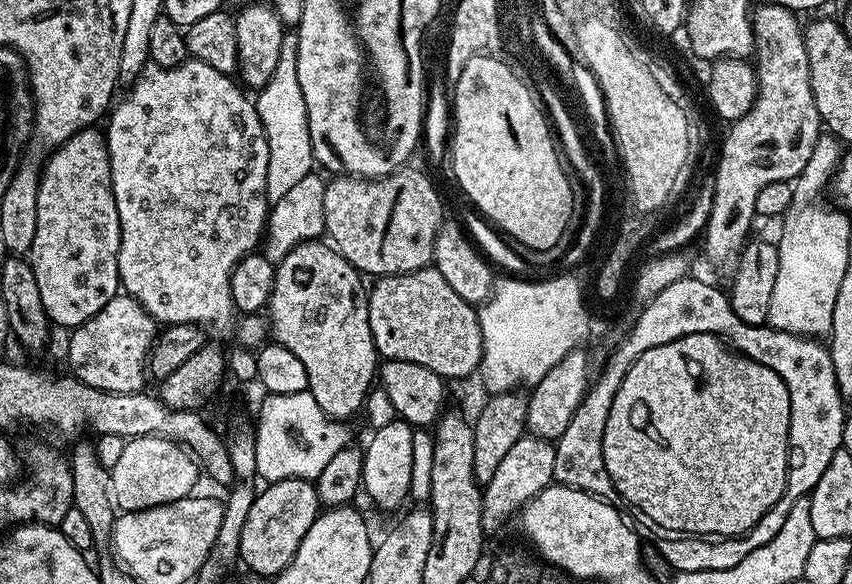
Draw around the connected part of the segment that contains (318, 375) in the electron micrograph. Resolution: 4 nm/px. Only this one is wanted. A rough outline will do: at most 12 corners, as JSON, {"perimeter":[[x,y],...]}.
{"perimeter":[[331,243],[276,265],[273,341],[351,421],[378,376],[365,277]]}

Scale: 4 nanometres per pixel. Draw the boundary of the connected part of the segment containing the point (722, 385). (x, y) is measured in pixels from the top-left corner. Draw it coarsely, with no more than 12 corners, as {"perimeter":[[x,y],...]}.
{"perimeter":[[715,331],[646,348],[602,454],[668,534],[782,498],[790,390]]}

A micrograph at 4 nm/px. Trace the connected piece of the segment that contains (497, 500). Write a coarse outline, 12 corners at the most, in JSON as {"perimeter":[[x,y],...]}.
{"perimeter":[[521,436],[482,488],[485,529],[553,483],[553,441]]}

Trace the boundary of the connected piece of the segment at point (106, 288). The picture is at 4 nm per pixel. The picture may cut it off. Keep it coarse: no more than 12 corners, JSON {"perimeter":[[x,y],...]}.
{"perimeter":[[108,142],[43,161],[30,263],[53,325],[121,291]]}

